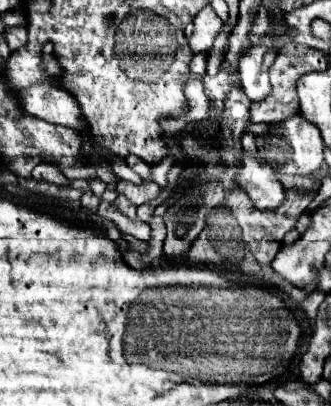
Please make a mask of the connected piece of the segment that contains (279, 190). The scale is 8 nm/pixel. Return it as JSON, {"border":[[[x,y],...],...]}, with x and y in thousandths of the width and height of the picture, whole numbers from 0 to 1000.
{"border":[[[734,379],[722,409],[728,424],[716,429],[716,453],[752,478],[770,512],[831,517],[861,498],[867,468],[837,443],[837,429],[807,404],[807,394]]]}

